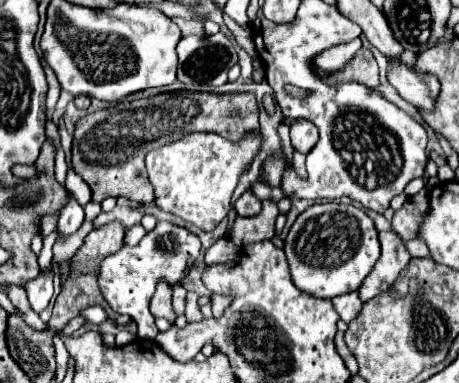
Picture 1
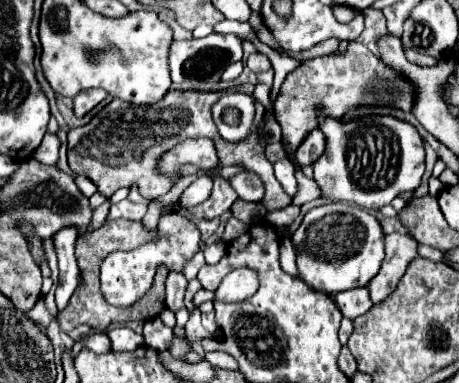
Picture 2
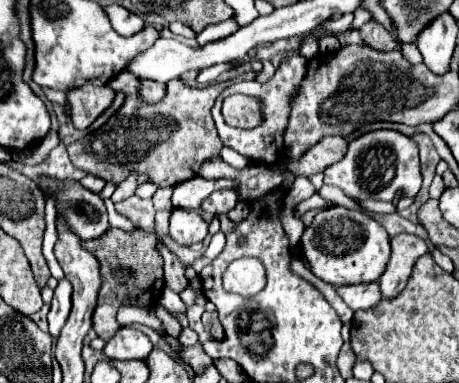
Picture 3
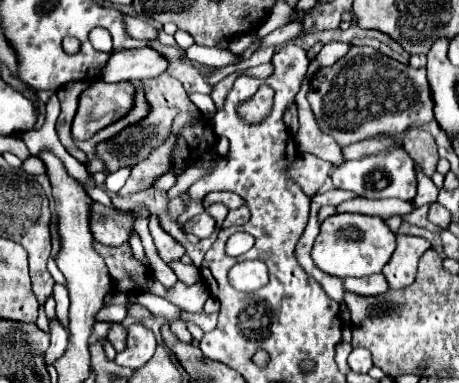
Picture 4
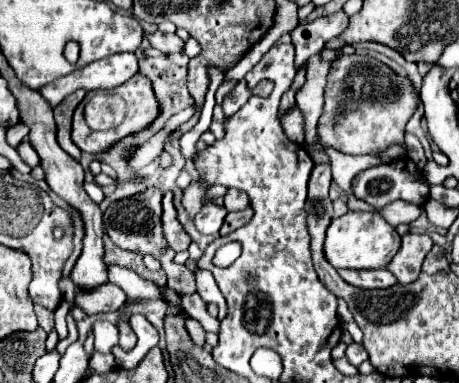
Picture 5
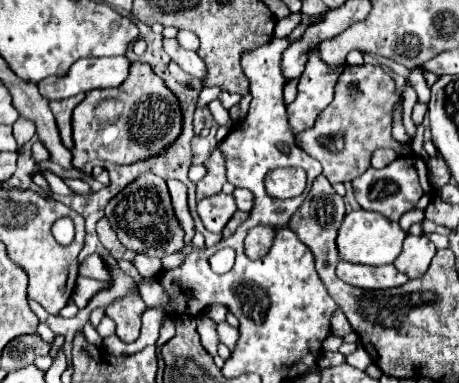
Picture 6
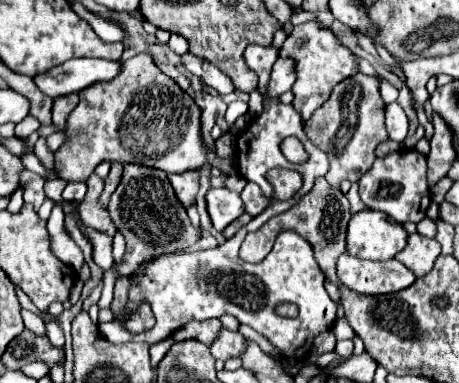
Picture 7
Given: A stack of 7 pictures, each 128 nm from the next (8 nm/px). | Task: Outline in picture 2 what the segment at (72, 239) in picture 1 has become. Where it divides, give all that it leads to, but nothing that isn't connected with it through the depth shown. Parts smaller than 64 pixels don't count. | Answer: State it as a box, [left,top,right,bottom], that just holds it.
[88,199,111,231]

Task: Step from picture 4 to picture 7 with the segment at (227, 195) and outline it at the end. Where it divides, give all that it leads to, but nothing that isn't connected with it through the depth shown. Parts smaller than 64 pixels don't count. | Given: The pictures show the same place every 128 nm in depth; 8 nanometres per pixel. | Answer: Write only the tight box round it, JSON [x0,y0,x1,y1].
[242,182,268,216]

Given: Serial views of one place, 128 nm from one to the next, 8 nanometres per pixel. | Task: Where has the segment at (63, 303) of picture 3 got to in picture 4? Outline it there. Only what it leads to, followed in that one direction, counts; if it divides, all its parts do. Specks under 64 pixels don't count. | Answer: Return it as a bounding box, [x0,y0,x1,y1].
[44,316,68,364]

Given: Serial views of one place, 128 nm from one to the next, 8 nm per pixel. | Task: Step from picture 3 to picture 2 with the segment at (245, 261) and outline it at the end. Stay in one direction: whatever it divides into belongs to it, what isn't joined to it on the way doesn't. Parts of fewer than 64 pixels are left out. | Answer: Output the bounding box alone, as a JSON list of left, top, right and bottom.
[194,268,258,307]

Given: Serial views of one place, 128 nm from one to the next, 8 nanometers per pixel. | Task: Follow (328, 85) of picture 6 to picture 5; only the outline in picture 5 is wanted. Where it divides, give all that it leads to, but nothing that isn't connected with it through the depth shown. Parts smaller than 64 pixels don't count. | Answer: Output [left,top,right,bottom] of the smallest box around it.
[282,108,304,144]

